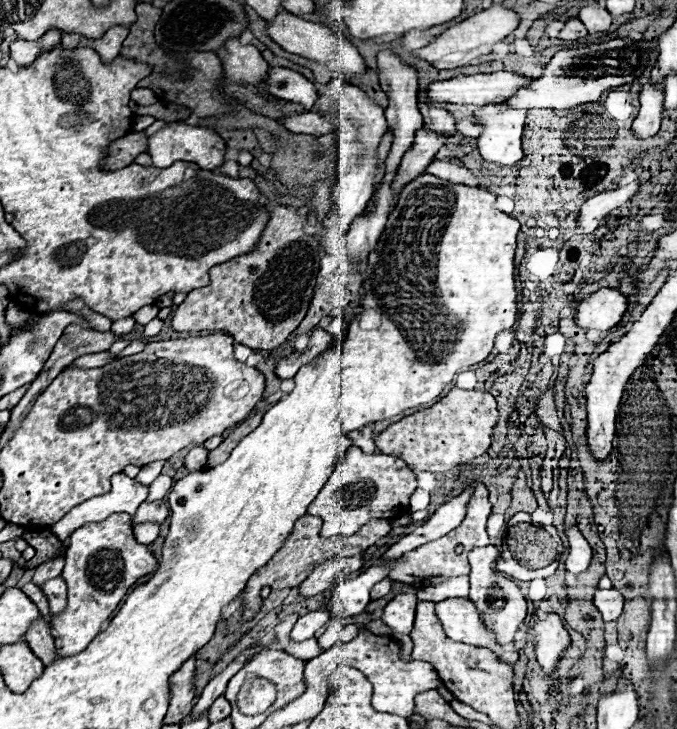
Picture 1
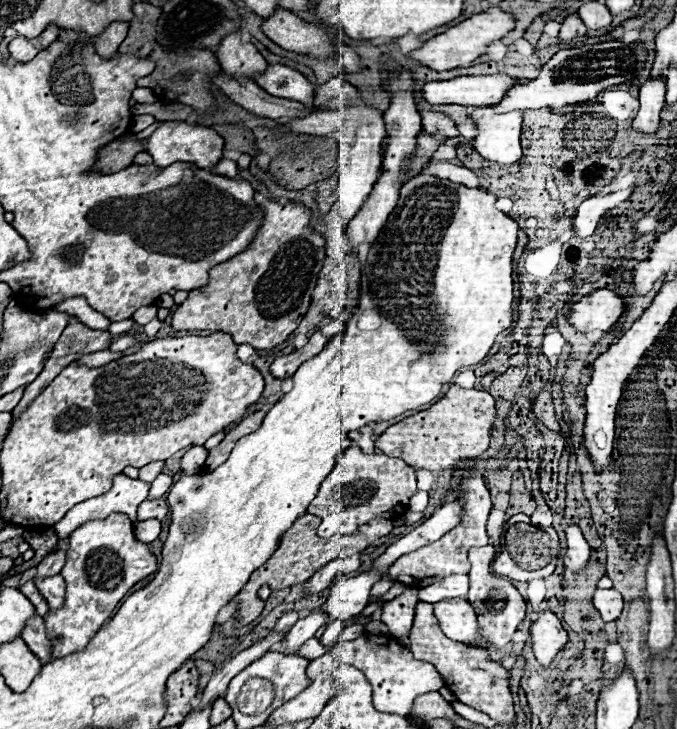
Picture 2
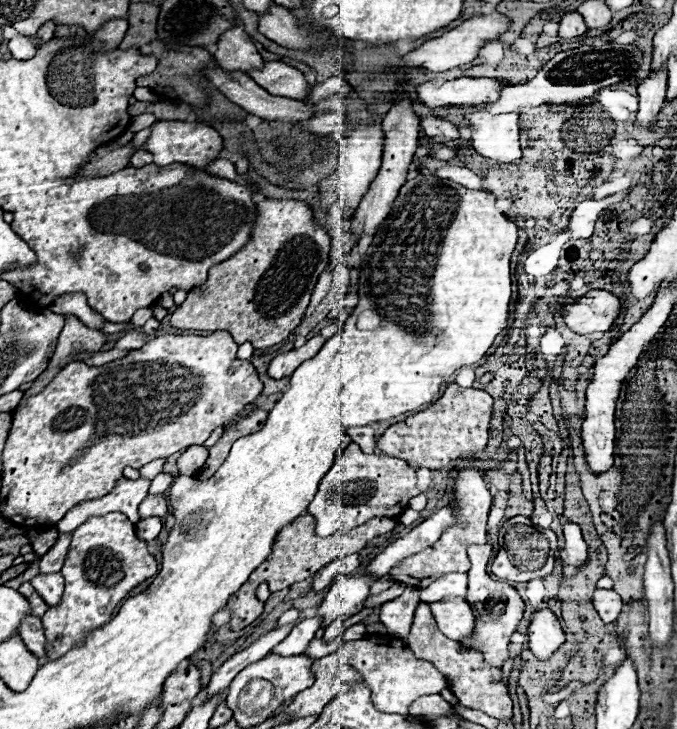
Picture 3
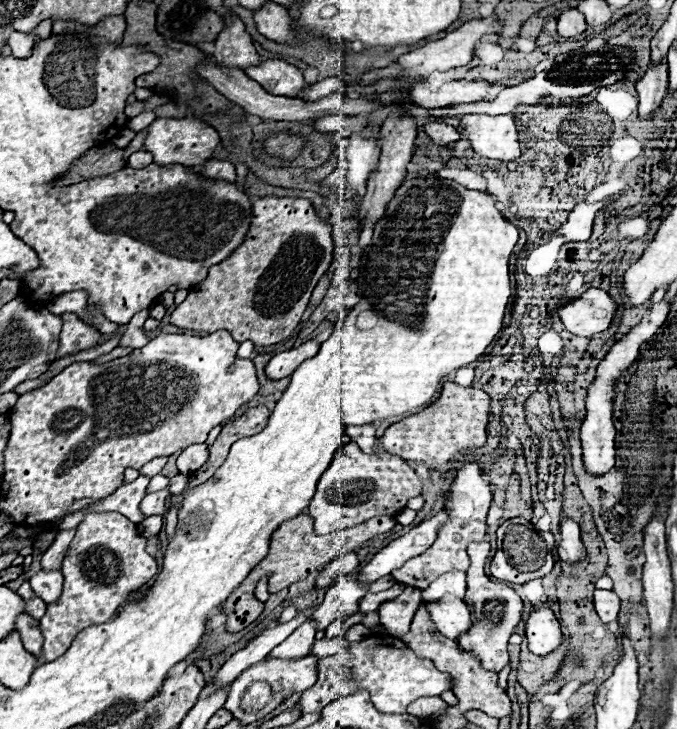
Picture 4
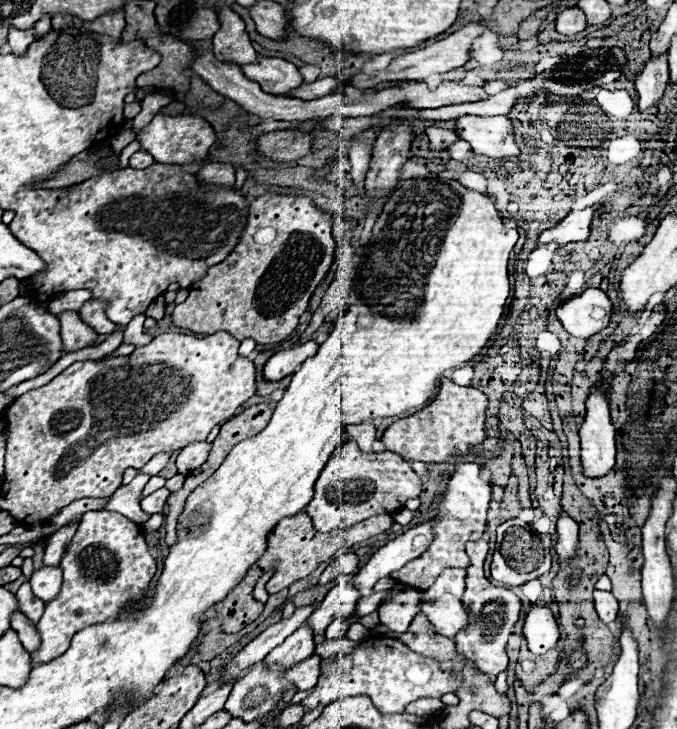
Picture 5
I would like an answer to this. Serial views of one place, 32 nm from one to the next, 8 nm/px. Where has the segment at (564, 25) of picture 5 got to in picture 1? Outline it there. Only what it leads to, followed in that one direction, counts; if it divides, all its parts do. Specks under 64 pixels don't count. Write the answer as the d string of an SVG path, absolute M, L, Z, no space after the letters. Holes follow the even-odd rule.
M570 18L566 22L566 26L562 28L562 32L558 34L560 40L566 40L566 42L578 42L580 38L586 38L588 36L588 30L582 26L582 22L578 18Z

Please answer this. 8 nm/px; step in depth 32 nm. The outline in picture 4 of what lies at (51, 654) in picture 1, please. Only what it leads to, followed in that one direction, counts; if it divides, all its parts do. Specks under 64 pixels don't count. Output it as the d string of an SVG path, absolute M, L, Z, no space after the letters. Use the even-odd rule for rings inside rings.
M22 614L16 620L16 630L24 642L24 648L28 652L32 652L34 656L38 656L42 652L42 644L44 644L44 638L40 632L40 622L30 618L28 614Z

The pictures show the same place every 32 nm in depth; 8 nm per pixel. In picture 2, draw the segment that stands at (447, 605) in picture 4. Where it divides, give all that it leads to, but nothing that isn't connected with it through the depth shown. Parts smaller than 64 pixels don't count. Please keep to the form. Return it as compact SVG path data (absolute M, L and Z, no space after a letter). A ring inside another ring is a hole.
M448 598L434 604L434 614L442 626L442 632L456 642L486 646L488 640L482 638L478 628L478 614L468 600Z

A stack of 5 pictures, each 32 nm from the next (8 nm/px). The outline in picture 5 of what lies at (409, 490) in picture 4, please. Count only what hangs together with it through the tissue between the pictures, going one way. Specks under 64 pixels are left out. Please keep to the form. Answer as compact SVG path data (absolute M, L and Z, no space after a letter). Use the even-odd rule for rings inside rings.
M342 442L332 454L330 462L322 470L314 486L314 498L306 506L306 514L312 518L314 528L322 534L348 528L378 514L394 514L404 508L408 498L418 498L422 482L406 460L392 452L362 452L356 442Z

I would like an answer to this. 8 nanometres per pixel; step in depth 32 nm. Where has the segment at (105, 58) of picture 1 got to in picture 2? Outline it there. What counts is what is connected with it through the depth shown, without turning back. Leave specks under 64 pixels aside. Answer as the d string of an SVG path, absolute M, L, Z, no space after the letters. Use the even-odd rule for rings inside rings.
M112 22L98 38L92 40L96 46L96 52L102 54L102 58L112 58L118 52L126 34L128 34L126 22Z

